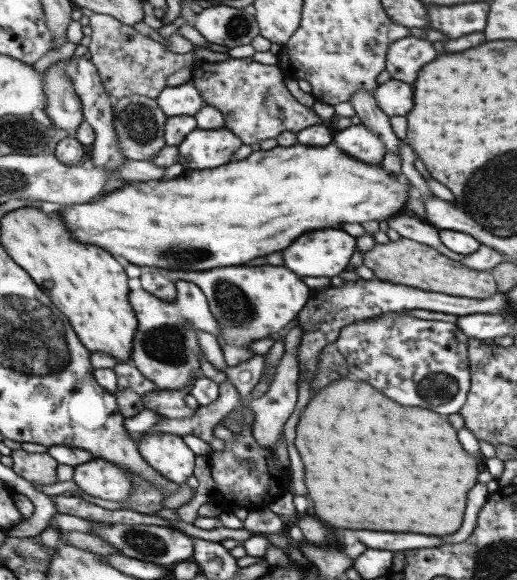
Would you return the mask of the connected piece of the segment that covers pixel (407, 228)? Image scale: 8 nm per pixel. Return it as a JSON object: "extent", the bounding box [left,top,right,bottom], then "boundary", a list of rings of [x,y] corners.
{"extent":[386,211,465,261],"boundary":[[[407,211],[403,212],[406,212],[408,216],[406,216],[406,214],[396,214],[394,218],[388,220],[388,224],[386,224],[387,228],[392,228],[392,230],[397,232],[402,238],[407,238],[408,240],[431,246],[451,260],[461,261],[465,257],[463,254],[456,254],[456,252],[448,250],[439,241],[436,227]]]}

